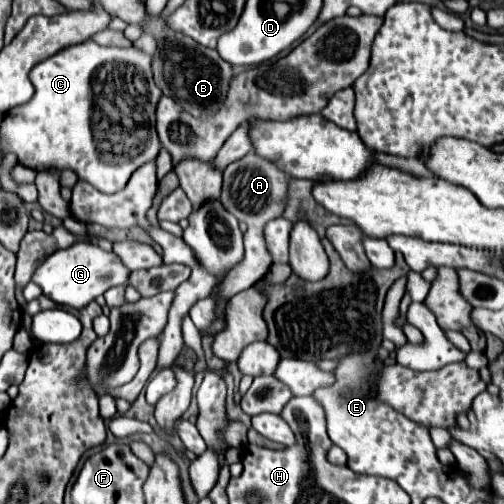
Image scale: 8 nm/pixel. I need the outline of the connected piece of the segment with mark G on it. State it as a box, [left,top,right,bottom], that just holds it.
[31,242,129,308]

